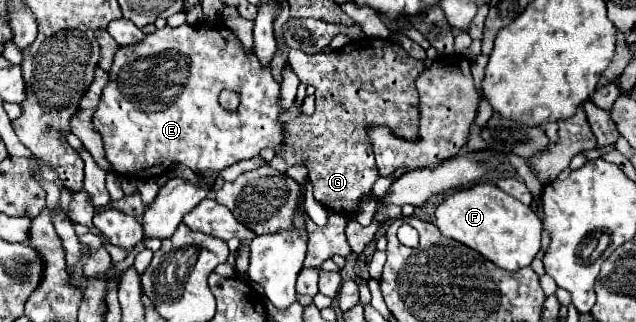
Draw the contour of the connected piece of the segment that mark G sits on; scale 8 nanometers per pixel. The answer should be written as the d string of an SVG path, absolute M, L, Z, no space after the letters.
M373 37L353 41L331 53L307 55L291 49L289 65L301 83L317 87L315 113L285 123L287 147L269 165L285 173L291 165L303 163L309 169L315 199L327 211L351 219L361 197L371 191L379 177L367 131L373 125L385 125L409 141L419 138L419 93L415 79L425 65L413 59L401 45Z

